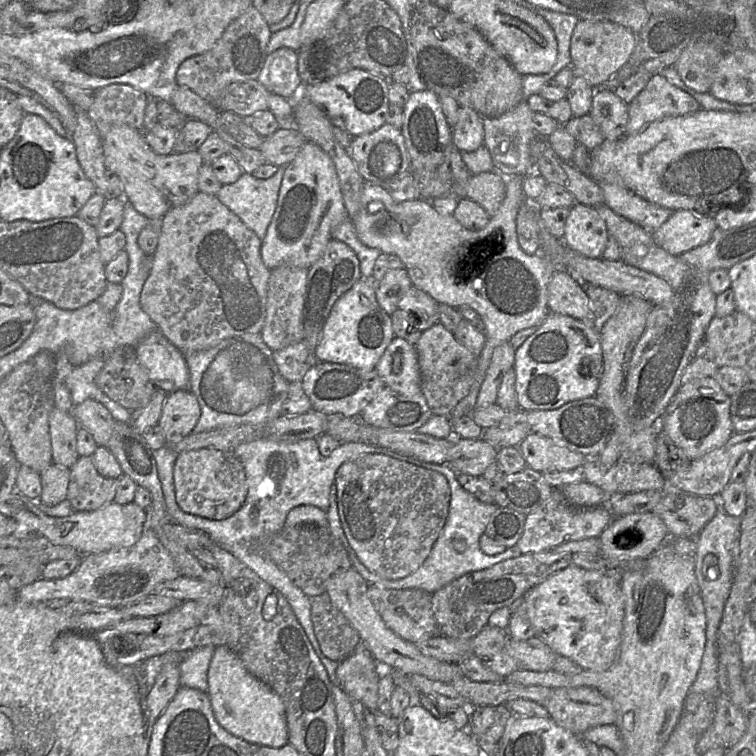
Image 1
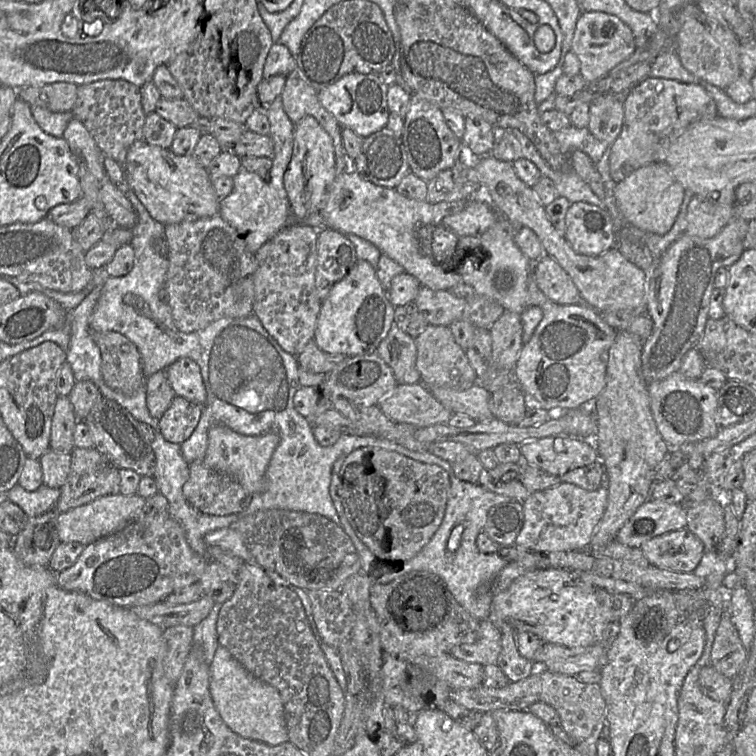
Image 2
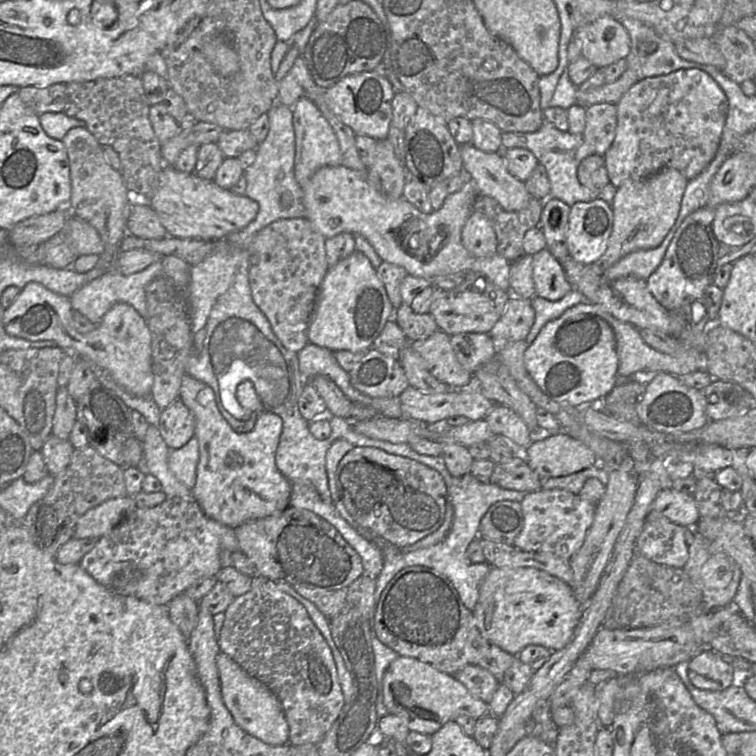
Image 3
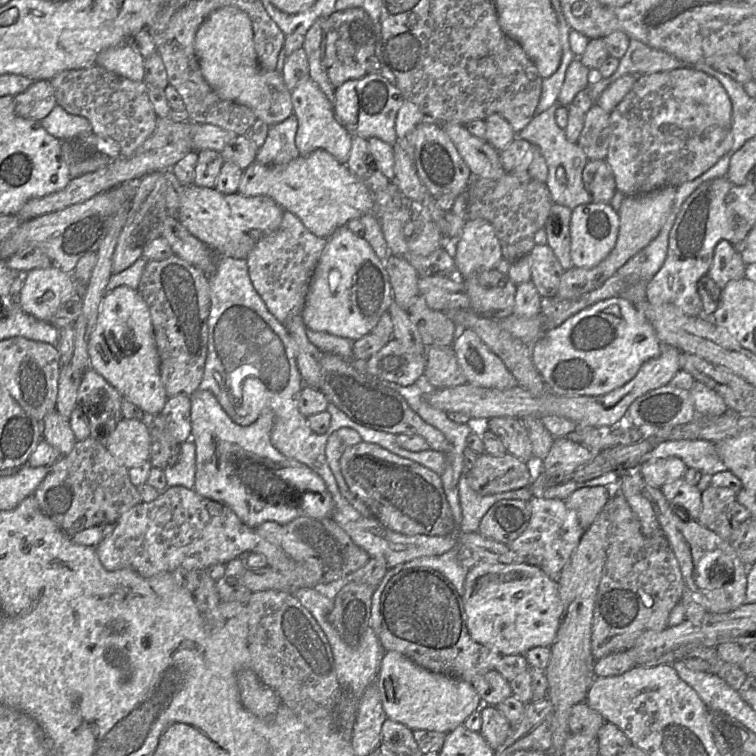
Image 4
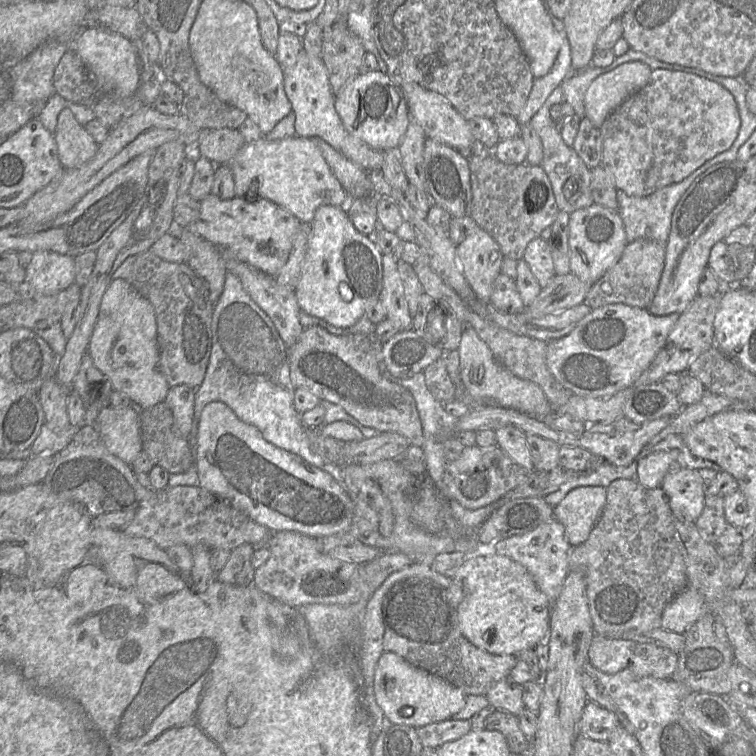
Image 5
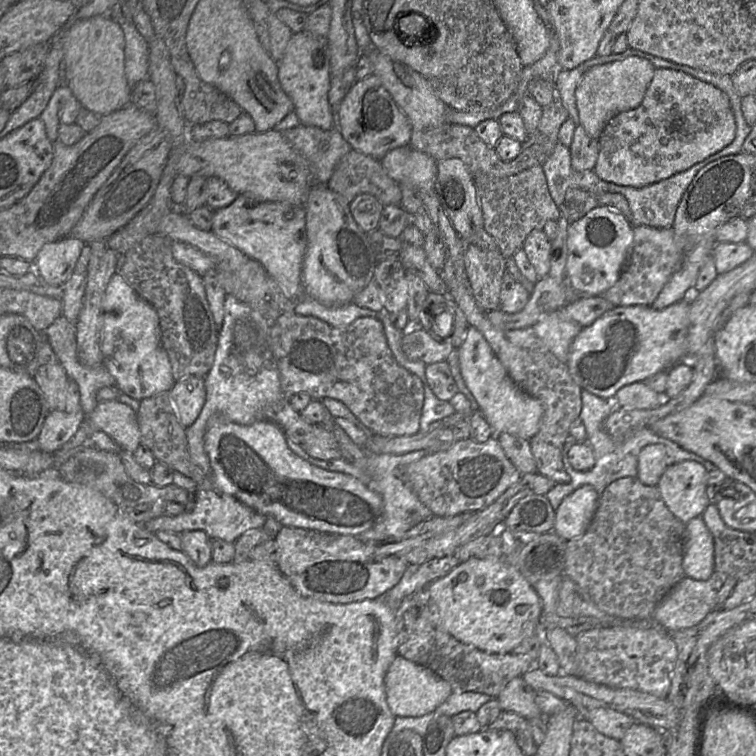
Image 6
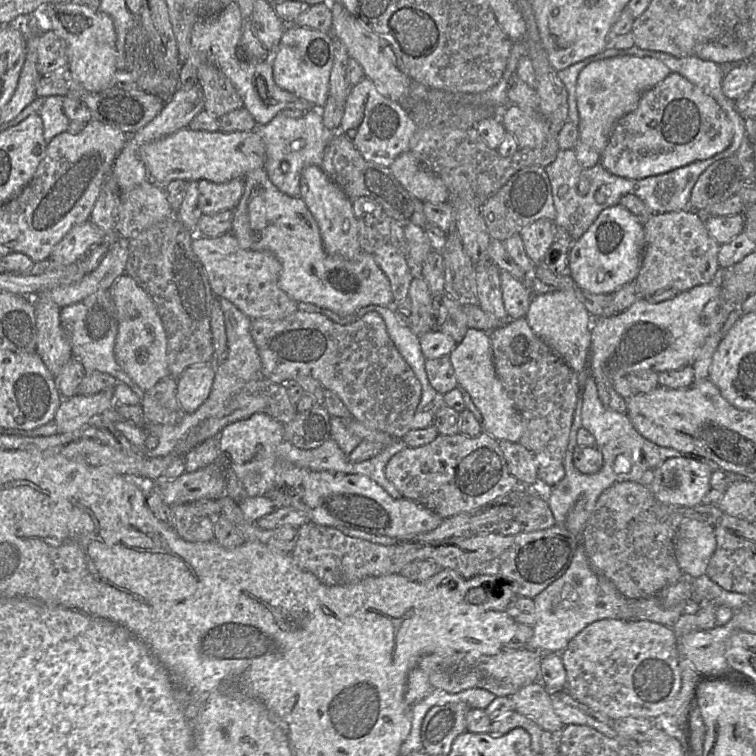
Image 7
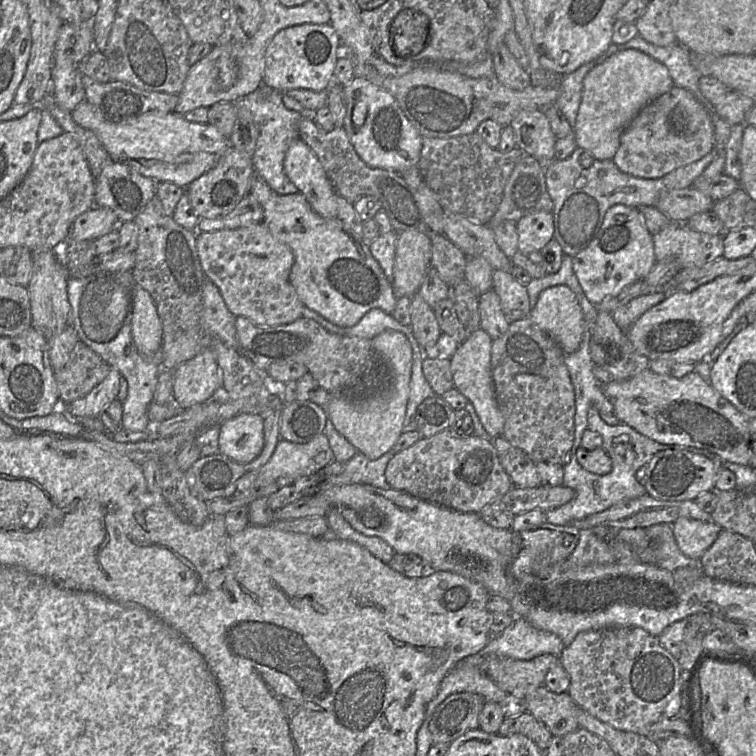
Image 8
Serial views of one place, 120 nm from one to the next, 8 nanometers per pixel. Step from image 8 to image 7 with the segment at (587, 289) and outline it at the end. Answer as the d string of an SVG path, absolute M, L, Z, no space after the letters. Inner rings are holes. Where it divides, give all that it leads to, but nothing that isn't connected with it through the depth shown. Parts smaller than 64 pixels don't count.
M621 205L604 209L589 229L569 250L567 273L578 287L594 294L607 295L633 282L644 255L643 224Z

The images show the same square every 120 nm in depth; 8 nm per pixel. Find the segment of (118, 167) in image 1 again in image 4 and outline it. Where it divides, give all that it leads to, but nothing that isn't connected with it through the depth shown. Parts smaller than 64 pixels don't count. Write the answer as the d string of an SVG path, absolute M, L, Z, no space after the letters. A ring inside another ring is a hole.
M194 184L180 187L179 222L197 239L223 257L245 259L255 244L281 224L284 209L267 196L223 194Z

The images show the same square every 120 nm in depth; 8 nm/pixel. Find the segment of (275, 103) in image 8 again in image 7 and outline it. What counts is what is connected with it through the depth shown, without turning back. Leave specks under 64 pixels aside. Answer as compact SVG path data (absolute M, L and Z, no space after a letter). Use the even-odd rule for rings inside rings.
M312 108L305 112L302 118L285 117L277 114L269 123L256 125L256 131L265 144L264 170L269 180L283 193L300 197L300 175L302 170L309 165L322 168L324 150L333 139L335 132L326 128L322 121L320 109ZM286 161L289 165L287 172L281 170L281 163Z

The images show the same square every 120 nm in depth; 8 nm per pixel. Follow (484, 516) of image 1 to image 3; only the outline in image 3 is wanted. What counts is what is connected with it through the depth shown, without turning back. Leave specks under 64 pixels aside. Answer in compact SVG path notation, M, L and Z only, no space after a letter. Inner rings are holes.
M329 413L326 415L330 421L330 439L333 439L333 442L337 437L343 436L356 443L370 443L371 445L374 445L374 448L380 449L389 454L415 460L438 471L442 475L446 485L447 500L451 502L454 509L451 528L446 537L441 542L429 547L420 548L409 552L402 551L400 548L392 544L381 546L380 549L383 555L383 568L379 575L375 578L375 590L377 590L375 593L376 604L380 593L397 572L408 566L420 565L435 569L438 572L444 574L453 584L465 607L472 611L476 606L479 598L479 589L481 583L489 573L492 566L487 562L473 563L467 557L466 549L475 538L479 537L480 521L492 504L502 500L511 500L520 503L526 496L527 492L508 490L495 484L482 483L477 480L471 473L467 473L461 477L452 476L448 471L442 456L421 455L415 452L409 446L409 444L406 443L393 444L391 442L369 438L365 435L356 433L353 430L352 420L346 420L338 416L330 415Z

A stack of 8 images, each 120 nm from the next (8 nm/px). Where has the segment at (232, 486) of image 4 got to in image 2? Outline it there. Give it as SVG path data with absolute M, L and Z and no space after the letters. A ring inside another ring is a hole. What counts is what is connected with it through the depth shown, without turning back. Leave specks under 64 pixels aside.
M182 357L165 369L169 384L177 396L203 405L206 402L206 389L200 368L196 362ZM215 424L208 432L208 446L203 463L233 477L252 496L264 488L266 470L279 441L280 436L277 432L247 436L236 433L223 424Z

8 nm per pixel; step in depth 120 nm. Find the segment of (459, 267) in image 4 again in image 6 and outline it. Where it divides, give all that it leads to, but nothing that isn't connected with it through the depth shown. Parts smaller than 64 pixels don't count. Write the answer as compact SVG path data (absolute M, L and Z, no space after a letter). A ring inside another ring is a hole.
M467 243L465 265L471 291L478 306L484 311L499 308L506 258L499 250L485 251Z

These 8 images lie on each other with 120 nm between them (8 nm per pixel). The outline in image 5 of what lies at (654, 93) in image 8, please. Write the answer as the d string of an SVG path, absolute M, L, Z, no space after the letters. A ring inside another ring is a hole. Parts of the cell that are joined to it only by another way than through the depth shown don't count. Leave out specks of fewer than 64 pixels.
M630 61L595 78L585 93L585 118L601 128L613 110L648 83L652 71L644 62Z

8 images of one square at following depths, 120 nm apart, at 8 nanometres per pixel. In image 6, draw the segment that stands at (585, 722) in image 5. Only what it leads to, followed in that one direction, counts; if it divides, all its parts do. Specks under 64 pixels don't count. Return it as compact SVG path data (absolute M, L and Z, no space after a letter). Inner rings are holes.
M594 708L584 718L601 734L620 741L627 730L637 723L630 716L609 708Z

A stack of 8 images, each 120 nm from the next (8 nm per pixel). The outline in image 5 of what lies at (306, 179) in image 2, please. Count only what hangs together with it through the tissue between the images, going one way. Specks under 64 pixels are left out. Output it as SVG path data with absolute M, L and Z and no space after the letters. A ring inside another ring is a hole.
M302 49L295 65L284 70L284 89L295 113L296 135L324 140L366 171L381 170L384 162L384 150L376 150L352 136L337 114L334 107L335 96L322 57L310 55Z

